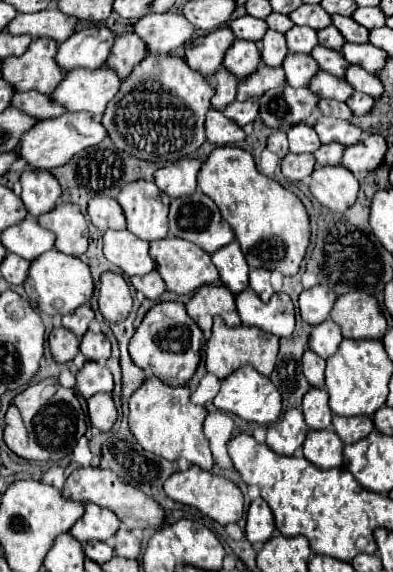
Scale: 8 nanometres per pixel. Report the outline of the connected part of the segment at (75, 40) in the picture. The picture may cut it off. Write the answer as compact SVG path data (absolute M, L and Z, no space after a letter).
M91 25L87 29L81 29L73 33L67 41L59 45L57 51L57 65L63 67L63 71L71 71L77 67L85 69L99 69L105 65L111 45L115 43L115 33L105 25Z

